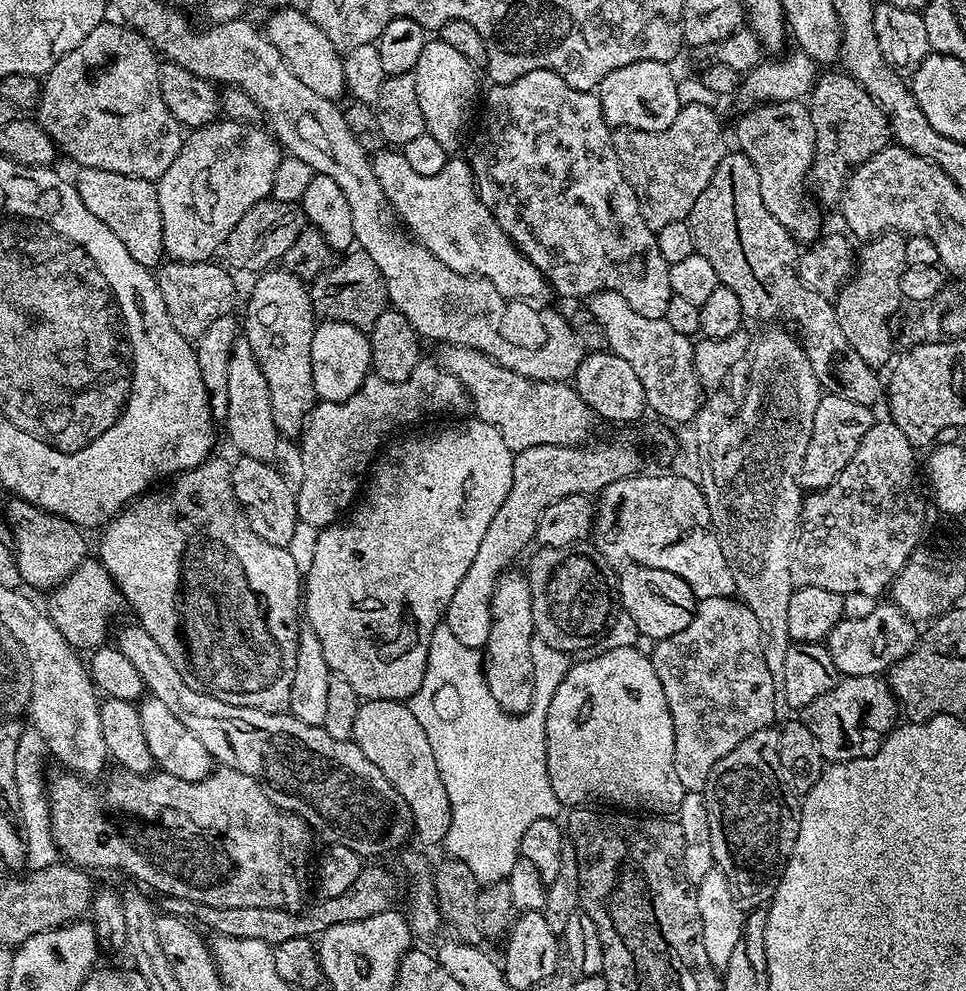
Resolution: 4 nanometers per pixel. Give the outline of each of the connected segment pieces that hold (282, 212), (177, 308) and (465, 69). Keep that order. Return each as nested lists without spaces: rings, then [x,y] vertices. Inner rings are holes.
[[[271,198],[260,200],[254,206],[250,206],[250,210],[246,210],[242,218],[238,218],[238,226],[230,230],[226,245],[229,260],[227,263],[237,273],[240,271],[259,274],[271,269],[277,262],[283,261],[286,250],[290,250],[294,238],[302,234],[304,227],[306,227],[304,210],[299,203],[278,202]]]
[[[168,260],[159,265],[155,273],[156,285],[162,294],[162,302],[166,302],[170,322],[174,322],[174,330],[178,330],[178,334],[199,338],[210,326],[210,322],[227,316],[233,311],[232,307],[236,304],[236,284],[232,281],[233,273],[223,263],[222,265],[216,263],[206,260],[202,262]]]
[[[439,38],[428,40],[415,66],[415,86],[425,131],[437,139],[442,148],[450,154],[455,153],[460,146],[463,147],[474,120],[480,100],[477,72],[477,67],[468,58]]]

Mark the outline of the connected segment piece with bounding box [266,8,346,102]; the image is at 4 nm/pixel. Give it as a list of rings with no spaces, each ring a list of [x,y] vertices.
[[[277,8],[271,13],[268,20],[266,34],[274,46],[278,46],[278,54],[286,58],[286,66],[294,70],[302,83],[308,89],[314,90],[314,94],[319,94],[321,98],[327,100],[343,101],[346,96],[346,74],[344,73],[344,61],[342,54],[322,34],[322,30],[313,22],[312,17],[307,12],[290,10],[289,8]]]

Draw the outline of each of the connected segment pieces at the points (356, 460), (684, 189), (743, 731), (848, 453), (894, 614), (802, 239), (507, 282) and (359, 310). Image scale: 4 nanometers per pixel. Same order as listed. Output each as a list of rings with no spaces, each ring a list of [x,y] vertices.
[[[421,358],[414,374],[410,374],[406,382],[386,382],[386,378],[369,374],[357,393],[346,401],[319,401],[309,412],[308,419],[304,422],[303,433],[298,440],[298,519],[310,522],[310,526],[319,529],[337,523],[353,507],[382,445],[393,435],[391,432],[395,428],[400,428],[403,424],[412,424],[419,416],[432,416],[435,412],[444,412],[447,408],[452,412],[458,411],[459,408],[467,409],[469,404],[468,394],[462,382],[458,382],[454,374],[440,367],[432,358]]]
[[[685,103],[666,130],[615,129],[612,141],[618,166],[622,166],[622,174],[638,198],[646,226],[653,230],[688,219],[694,202],[698,202],[698,194],[714,178],[714,170],[718,170],[718,162],[722,162],[726,151],[724,128],[715,110],[704,104]]]
[[[731,596],[699,601],[686,630],[655,641],[650,659],[658,682],[662,682],[662,694],[666,694],[666,706],[674,722],[674,770],[678,770],[678,782],[682,782],[685,792],[703,792],[714,766],[738,742],[746,742],[754,730],[773,727],[772,719],[778,715],[778,709],[774,702],[774,678],[766,666],[766,658],[762,658],[763,641],[754,610]]]
[[[833,392],[821,395],[814,414],[814,430],[810,430],[810,442],[806,446],[806,458],[802,458],[801,489],[815,490],[830,486],[830,482],[834,482],[834,478],[846,470],[846,462],[854,458],[858,442],[862,442],[866,430],[870,430],[874,422],[872,412],[869,405],[842,398]]]
[[[880,602],[871,614],[866,614],[866,618],[840,620],[838,626],[830,630],[826,647],[841,677],[879,676],[912,653],[912,647],[918,639],[916,628],[917,625],[901,608],[891,602]]]
[[[798,100],[757,104],[743,115],[736,124],[736,140],[740,143],[737,145],[739,151],[754,162],[754,170],[758,170],[758,186],[762,186],[762,202],[766,202],[766,210],[770,210],[770,214],[786,226],[793,240],[801,245],[807,246],[819,240],[822,208],[810,195],[809,184],[816,145],[809,105]]]
[[[381,150],[371,157],[374,174],[378,178],[378,186],[382,186],[382,194],[387,198],[389,205],[397,217],[402,221],[403,227],[415,239],[424,245],[438,262],[450,266],[463,276],[477,276],[480,280],[490,282],[498,294],[508,300],[539,301],[539,296],[549,295],[548,279],[540,273],[538,266],[534,266],[524,255],[516,249],[516,243],[498,226],[498,222],[490,210],[476,193],[476,178],[472,175],[472,167],[467,159],[450,158],[438,174],[418,174],[409,166],[400,150]]]
[[[359,250],[349,251],[341,255],[327,268],[321,276],[311,281],[312,308],[317,317],[334,322],[349,323],[350,326],[370,330],[374,322],[378,322],[378,314],[389,307],[386,282],[382,278],[382,270],[374,263],[370,254]]]

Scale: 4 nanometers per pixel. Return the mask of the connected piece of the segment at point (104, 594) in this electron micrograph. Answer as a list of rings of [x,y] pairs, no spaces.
[[[96,558],[84,560],[82,566],[78,566],[78,570],[74,570],[74,574],[70,574],[56,588],[51,589],[47,596],[48,617],[54,622],[54,626],[58,626],[58,634],[62,634],[62,638],[66,638],[68,645],[77,650],[83,650],[83,648],[95,650],[101,647],[107,641],[104,639],[108,636],[108,619],[119,610],[120,604],[122,605],[120,588],[116,585],[116,581],[110,578],[104,565]]]

